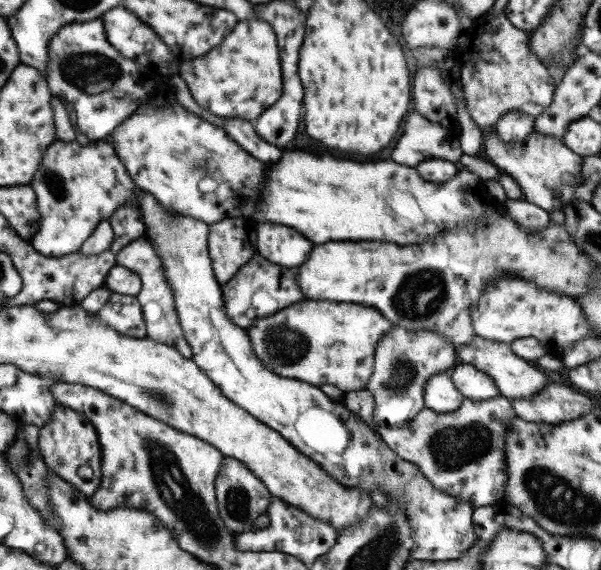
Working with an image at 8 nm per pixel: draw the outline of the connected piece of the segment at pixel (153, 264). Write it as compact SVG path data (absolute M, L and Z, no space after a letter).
M140 236L127 243L116 254L115 264L121 265L139 275L141 289L136 297L145 323L145 337L158 343L168 344L178 351L182 357L191 359L190 346L186 343L180 324L177 322L172 289L165 280L161 270L161 259L151 246L151 241L147 241L145 236Z

